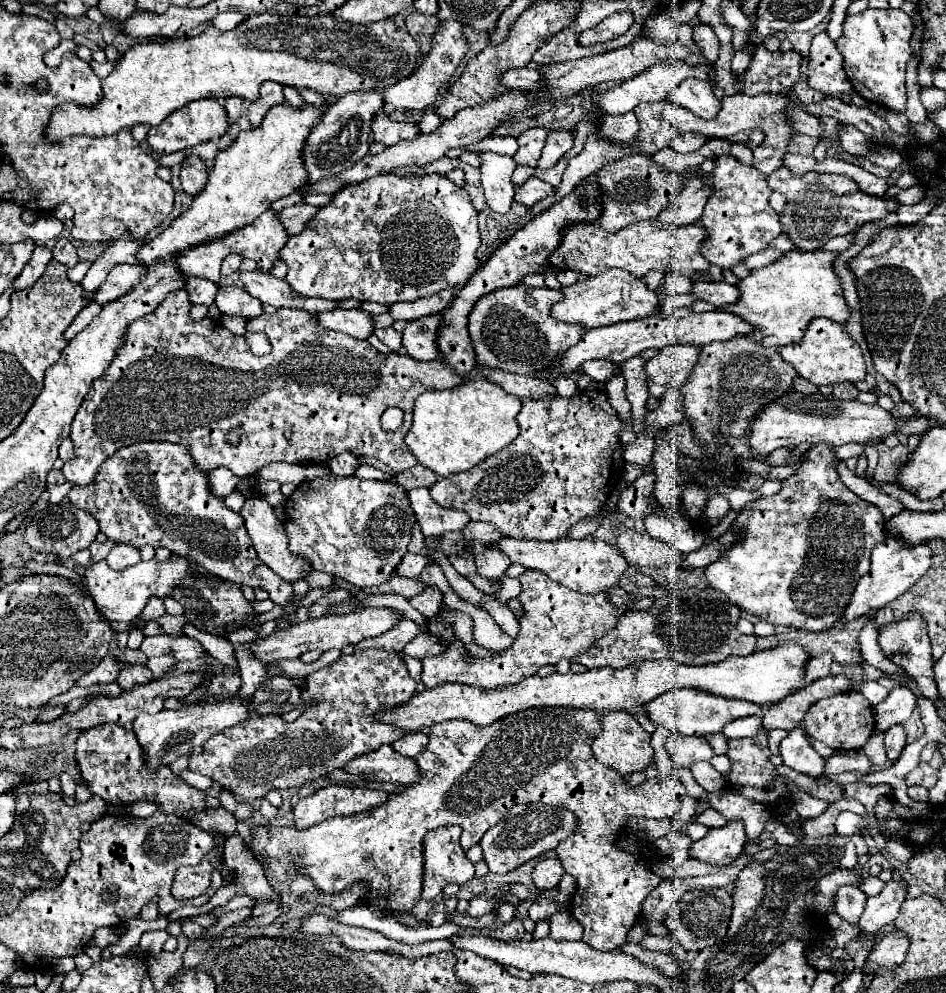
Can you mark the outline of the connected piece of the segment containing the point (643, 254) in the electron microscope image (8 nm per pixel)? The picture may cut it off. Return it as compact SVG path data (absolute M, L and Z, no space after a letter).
M656 219L640 221L620 229L616 233L608 233L598 225L572 225L566 229L564 241L550 255L550 267L556 269L576 269L586 275L600 275L606 269L626 269L634 277L644 277L648 271L662 273L678 273L684 277L698 277L698 281L710 281L708 269L710 263L702 257L700 247L708 239L702 223L696 221L686 227L674 227L670 223L662 223Z

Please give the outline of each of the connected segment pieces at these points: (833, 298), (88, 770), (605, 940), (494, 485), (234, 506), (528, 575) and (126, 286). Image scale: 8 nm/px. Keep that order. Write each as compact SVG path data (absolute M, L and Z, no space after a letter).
M788 251L776 263L752 271L752 275L742 279L738 285L740 301L728 305L728 309L756 327L748 339L760 341L762 345L784 347L800 341L812 319L824 317L846 325L850 319L850 307L844 299L840 279L834 273L834 257L838 257L838 253L832 251Z
M106 723L82 731L76 741L76 761L88 789L108 803L152 801L158 805L158 811L172 813L186 821L190 821L190 811L206 809L206 793L186 785L168 765L160 765L156 771L146 767L144 749L140 747L134 731L126 727Z
M534 707L526 709L522 713L514 713L510 717L502 717L502 721L496 721L494 725L488 725L486 729L472 725L464 719L454 719L446 723L432 725L428 731L428 747L422 751L416 759L416 765L420 769L420 781L414 785L406 785L398 793L390 793L388 801L348 817L332 817L328 821L322 821L320 825L314 825L310 829L298 831L288 827L256 827L254 829L254 841L250 843L254 855L264 855L264 863L270 871L270 875L276 881L290 883L296 875L294 861L298 863L300 871L308 873L316 887L324 893L340 893L354 881L364 881L370 885L370 891L366 895L366 901L380 907L390 909L392 913L408 913L416 901L420 899L422 891L422 875L424 875L424 835L440 825L460 825L462 837L460 845L462 849L470 849L472 845L480 843L482 833L490 829L494 823L498 823L508 809L512 809L516 803L550 803L554 807L564 807L576 813L580 825L578 833L574 837L568 837L558 845L556 853L566 873L570 873L576 879L576 895L572 901L570 913L578 923L584 927L582 941L594 947L596 951L614 951L626 945L626 937L630 929L638 923L642 901L648 897L648 893L660 885L660 877L650 871L648 855L630 855L622 853L618 849L616 839L622 833L628 817L652 817L652 819L666 819L672 817L680 809L680 795L686 795L684 785L676 777L668 777L666 781L646 781L638 789L628 787L626 781L618 777L618 773L606 769L600 761L592 755L592 741L602 731L602 715L594 709L574 709L574 707Z
M600 389L580 391L570 399L560 395L542 401L524 399L516 421L520 433L506 449L466 473L438 477L430 495L442 507L468 513L472 521L492 523L506 537L564 539L570 525L598 515L622 479L624 459L618 441L622 421Z
M234 491L232 495L228 495L226 499L224 499L224 505L228 507L228 509L232 509L234 513L240 513L240 509L242 509L242 505L244 505L244 497L238 493L238 491Z
M526 569L520 577L522 595L518 597L524 605L524 617L520 621L520 635L514 639L512 647L500 651L494 657L478 659L472 657L470 663L464 661L466 647L462 641L454 641L448 645L448 651L436 657L422 659L422 685L436 687L442 683L466 683L478 689L494 689L500 685L522 681L524 677L536 675L542 665L556 665L562 657L572 659L578 653L584 653L600 635L612 629L618 623L616 605L612 605L606 593L598 593L598 597L588 597L574 593L554 581L550 581L538 569Z
M128 263L116 265L108 273L106 283L102 283L102 287L96 291L94 301L98 305L106 305L108 301L114 301L114 299L126 295L134 287L134 283L138 283L142 279L144 271L146 269L142 269L140 265L128 265Z

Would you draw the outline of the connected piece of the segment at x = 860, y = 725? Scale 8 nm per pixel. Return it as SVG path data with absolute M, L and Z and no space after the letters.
M850 691L850 693L840 693L834 697L826 697L822 701L818 701L816 705L810 707L810 711L806 713L804 721L802 721L806 733L816 739L826 743L828 747L836 749L836 751L848 751L848 749L862 749L864 743L868 741L868 737L874 731L874 711L872 705L866 703L866 697L862 697L862 693L858 691Z

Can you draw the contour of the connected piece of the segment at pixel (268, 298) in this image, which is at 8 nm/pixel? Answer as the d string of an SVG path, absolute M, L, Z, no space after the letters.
M240 273L240 279L244 281L246 291L260 299L262 303L268 303L272 307L292 307L292 309L304 309L308 313L322 313L322 311L334 311L338 307L338 301L330 299L310 299L310 297L298 297L290 289L290 285L284 279L276 279L270 273Z

